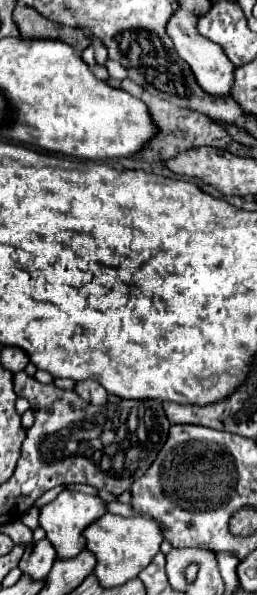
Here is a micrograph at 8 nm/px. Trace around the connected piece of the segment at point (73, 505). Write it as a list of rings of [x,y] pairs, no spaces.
[[[66,488],[58,494],[56,500],[52,500],[50,504],[46,504],[40,510],[40,526],[46,530],[46,538],[56,548],[58,558],[72,558],[86,548],[86,542],[84,542],[84,536],[82,536],[84,528],[88,524],[92,524],[96,518],[104,516],[106,512],[108,512],[108,506],[100,496],[90,496],[90,494],[74,492],[74,490]]]

